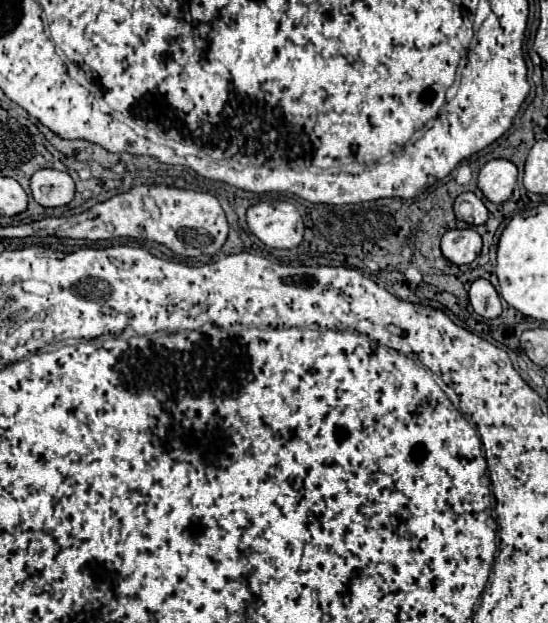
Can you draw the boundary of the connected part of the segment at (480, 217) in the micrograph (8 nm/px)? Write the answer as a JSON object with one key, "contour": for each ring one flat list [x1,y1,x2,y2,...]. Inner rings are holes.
{"contour":[[461,193,455,199,455,215,457,215,457,219,467,221,469,225,483,225,489,219,487,207,483,205,483,201,475,193],[463,203,469,203,471,205,471,213,463,213,463,209,461,209]]}

